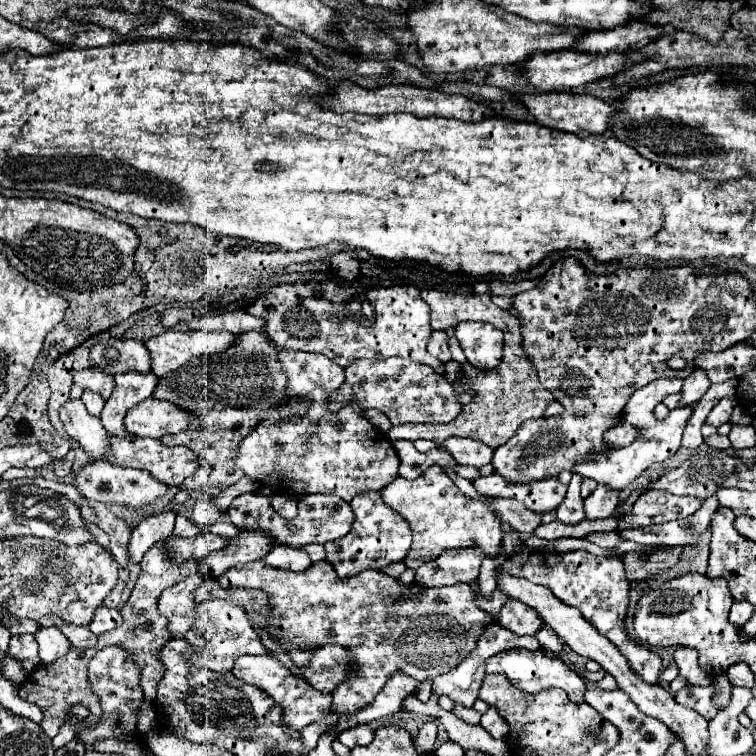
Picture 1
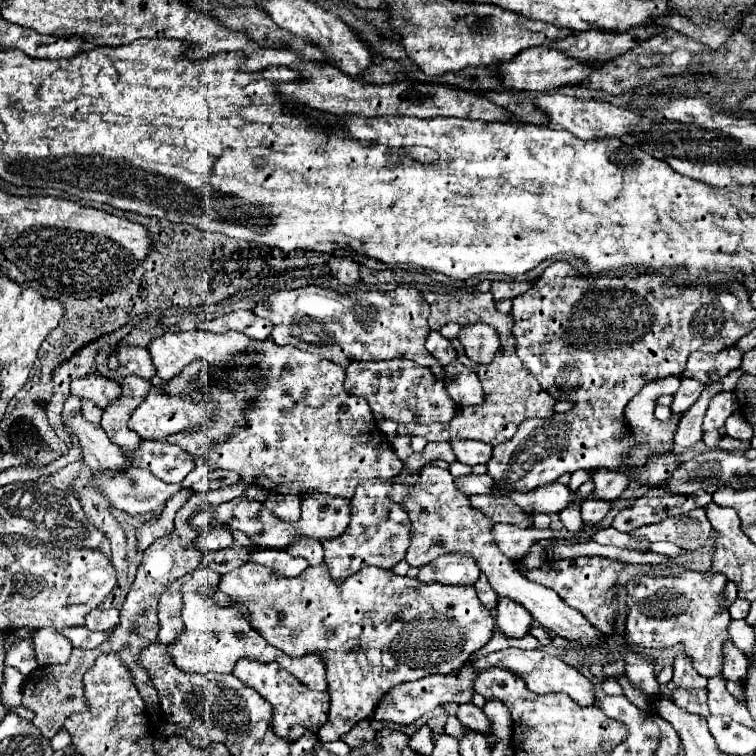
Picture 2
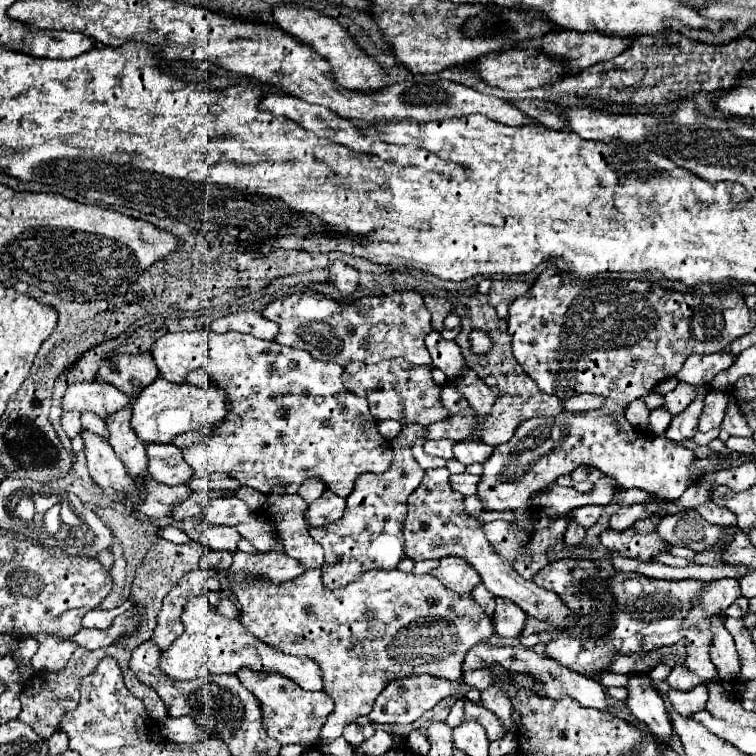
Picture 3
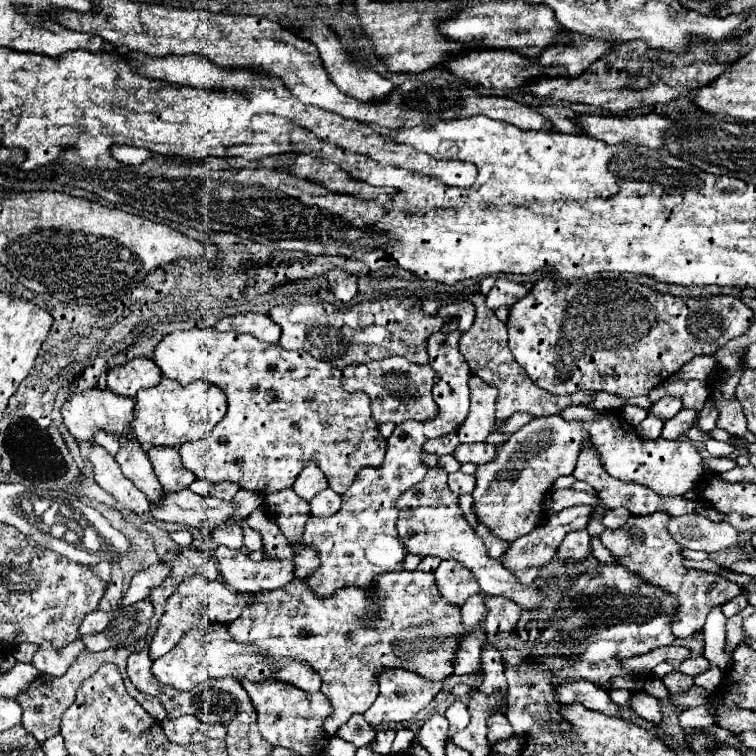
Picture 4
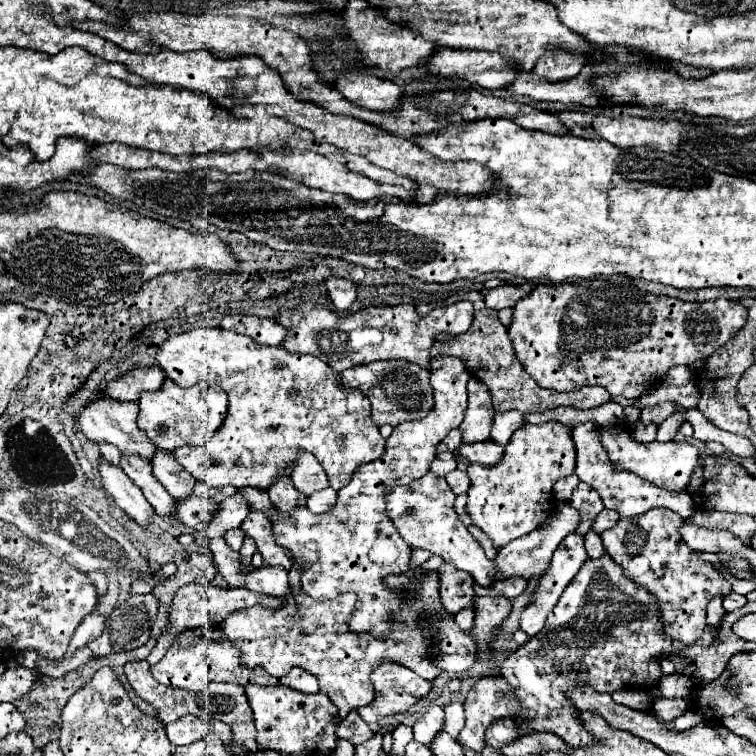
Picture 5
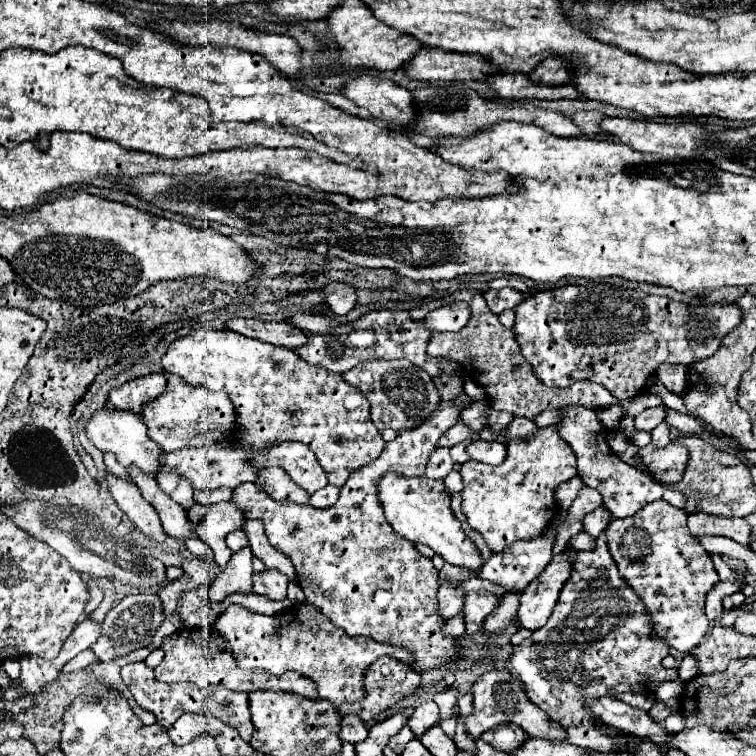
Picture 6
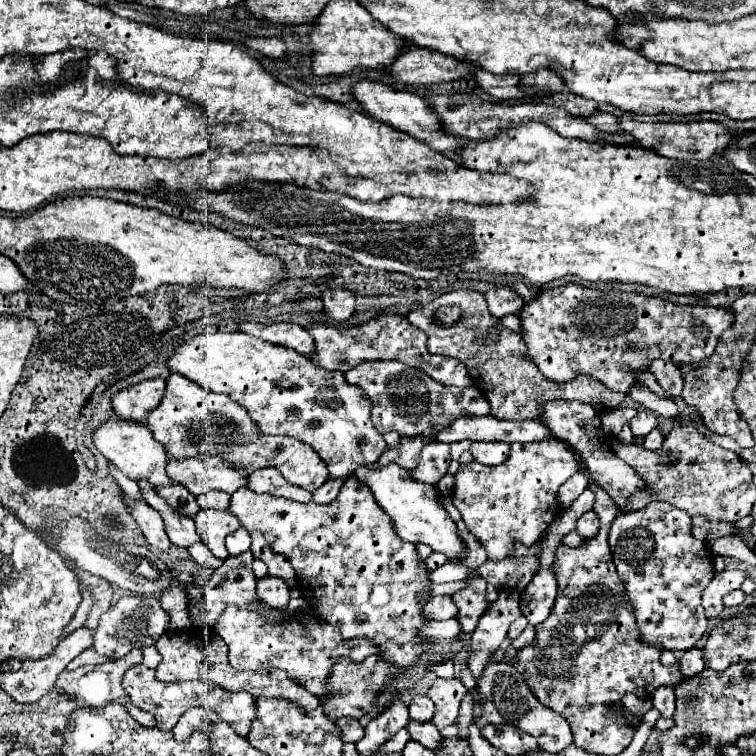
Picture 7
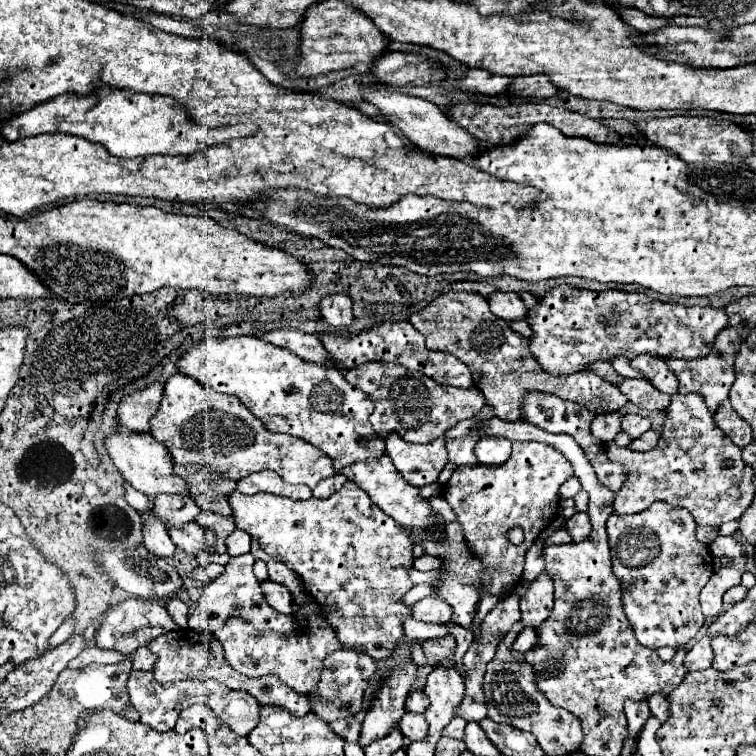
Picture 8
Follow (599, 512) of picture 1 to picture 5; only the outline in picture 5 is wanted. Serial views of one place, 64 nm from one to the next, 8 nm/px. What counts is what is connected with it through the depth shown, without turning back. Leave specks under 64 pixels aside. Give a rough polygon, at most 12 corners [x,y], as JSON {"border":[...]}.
{"border":[[568,504],[536,532],[512,540],[494,560],[496,578],[530,580],[554,550],[578,526]]}

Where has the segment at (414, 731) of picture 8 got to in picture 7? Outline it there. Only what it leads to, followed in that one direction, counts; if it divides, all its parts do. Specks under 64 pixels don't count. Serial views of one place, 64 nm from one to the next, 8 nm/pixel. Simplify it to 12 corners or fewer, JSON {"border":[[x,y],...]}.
{"border":[[408,722],[410,738],[422,746],[438,752],[442,734],[438,728],[428,724]]}

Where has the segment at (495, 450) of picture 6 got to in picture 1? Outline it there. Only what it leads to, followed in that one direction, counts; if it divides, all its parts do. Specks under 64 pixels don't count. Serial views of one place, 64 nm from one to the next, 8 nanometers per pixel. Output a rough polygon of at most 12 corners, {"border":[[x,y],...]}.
{"border":[[448,438],[442,450],[456,464],[490,464],[494,450],[478,440]]}

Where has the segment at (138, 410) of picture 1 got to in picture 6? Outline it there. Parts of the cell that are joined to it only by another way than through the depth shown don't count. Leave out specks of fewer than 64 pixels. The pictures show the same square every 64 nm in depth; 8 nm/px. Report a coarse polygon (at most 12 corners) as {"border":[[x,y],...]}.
{"border":[[168,376],[142,406],[162,448],[200,448],[232,432],[228,394]]}

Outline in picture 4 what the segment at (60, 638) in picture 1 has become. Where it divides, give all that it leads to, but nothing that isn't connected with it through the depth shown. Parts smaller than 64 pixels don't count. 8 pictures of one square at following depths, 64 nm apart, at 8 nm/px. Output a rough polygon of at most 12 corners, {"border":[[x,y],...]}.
{"border":[[80,640],[56,650],[40,644],[32,666],[40,674],[62,676],[84,650]]}

